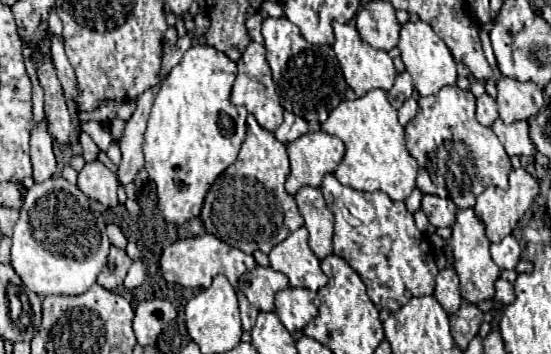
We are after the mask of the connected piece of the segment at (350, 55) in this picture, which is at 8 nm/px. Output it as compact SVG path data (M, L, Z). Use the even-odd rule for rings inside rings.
M332 23L332 27L334 27L334 37L336 37L332 49L336 53L340 67L342 67L346 85L350 89L354 89L354 93L358 97L366 95L372 89L388 91L394 85L394 79L396 79L396 69L394 69L392 57L386 51L372 49L366 41L360 41L360 35L358 35L358 31L352 23Z

